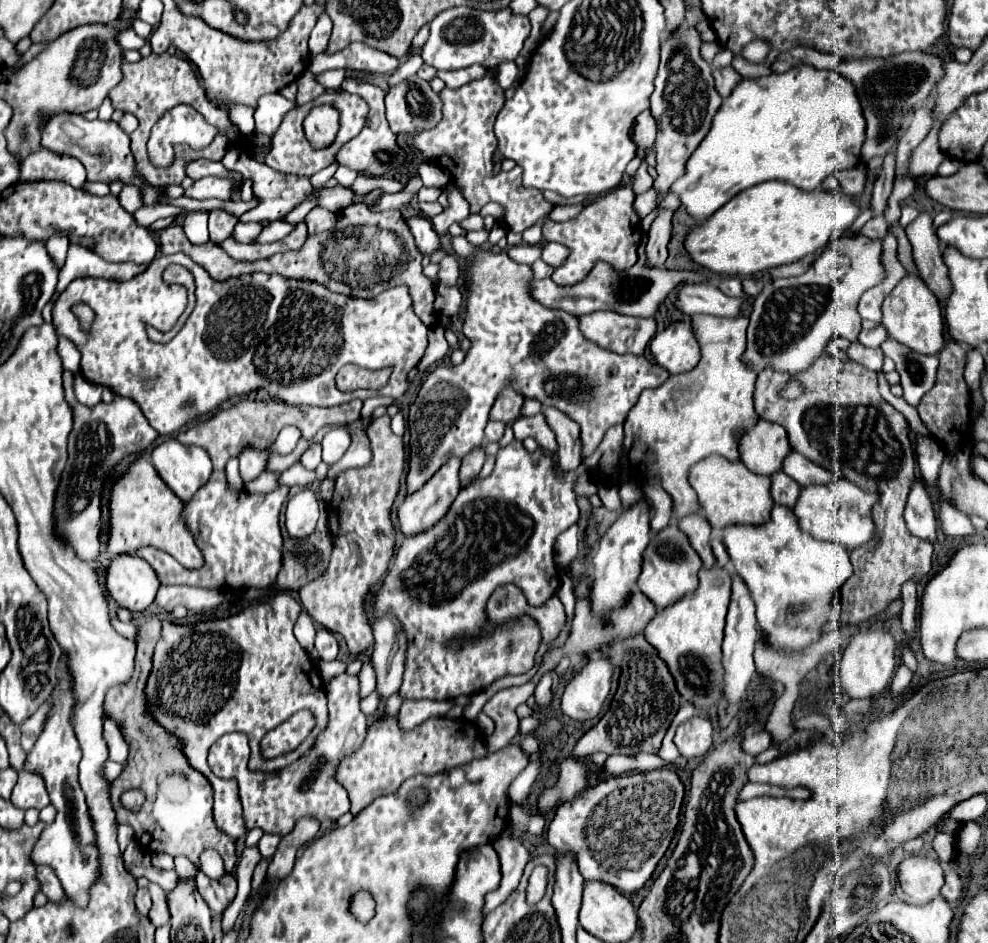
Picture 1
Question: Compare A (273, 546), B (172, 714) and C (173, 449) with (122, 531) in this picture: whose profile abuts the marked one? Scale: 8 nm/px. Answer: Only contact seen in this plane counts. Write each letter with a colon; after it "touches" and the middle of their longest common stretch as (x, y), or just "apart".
A: touches (174, 556)
B: apart
C: touches (163, 481)

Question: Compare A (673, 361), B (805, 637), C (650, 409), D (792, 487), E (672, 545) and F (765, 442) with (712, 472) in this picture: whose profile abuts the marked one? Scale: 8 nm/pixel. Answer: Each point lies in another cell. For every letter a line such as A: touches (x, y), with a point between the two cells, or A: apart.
A: apart
B: touches (750, 524)
C: touches (698, 462)
D: touches (769, 490)
E: apart
F: touches (750, 469)

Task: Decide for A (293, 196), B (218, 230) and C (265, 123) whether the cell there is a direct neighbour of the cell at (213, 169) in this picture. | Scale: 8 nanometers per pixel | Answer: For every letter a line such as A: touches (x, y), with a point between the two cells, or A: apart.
A: touches (233, 169)
B: apart
C: apart

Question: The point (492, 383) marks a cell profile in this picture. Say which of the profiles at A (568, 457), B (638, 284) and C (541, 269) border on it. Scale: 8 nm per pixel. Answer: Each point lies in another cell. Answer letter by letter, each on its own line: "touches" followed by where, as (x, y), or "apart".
A: touches (574, 421)
B: touches (545, 305)
C: touches (531, 271)

